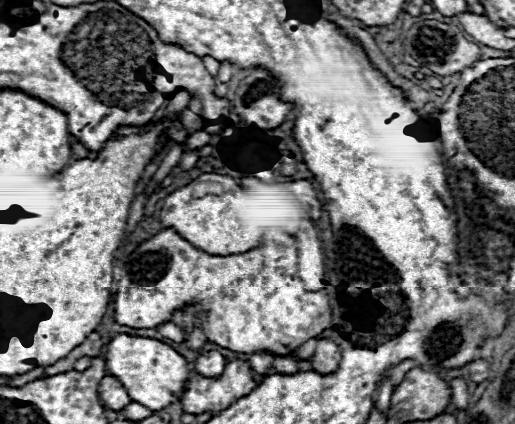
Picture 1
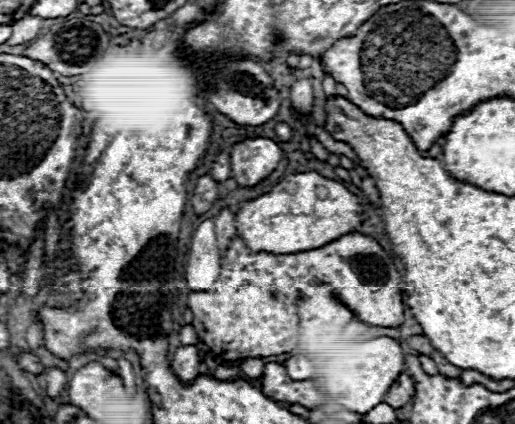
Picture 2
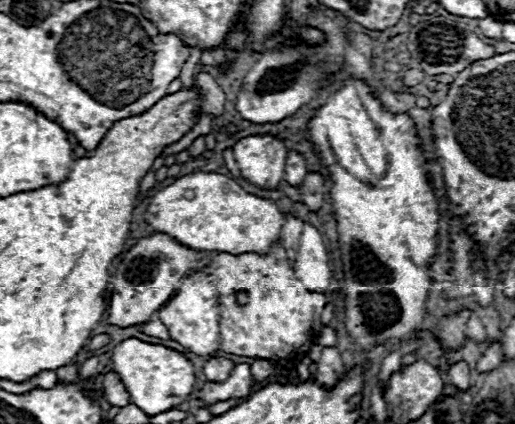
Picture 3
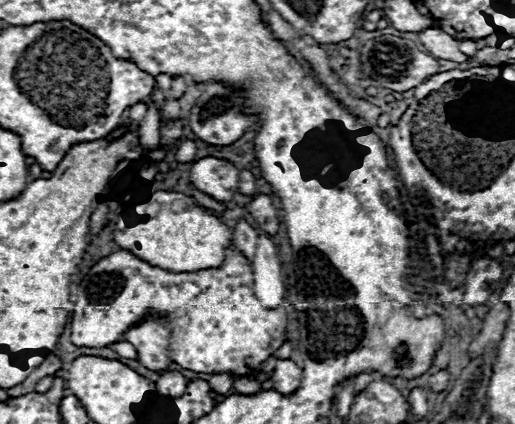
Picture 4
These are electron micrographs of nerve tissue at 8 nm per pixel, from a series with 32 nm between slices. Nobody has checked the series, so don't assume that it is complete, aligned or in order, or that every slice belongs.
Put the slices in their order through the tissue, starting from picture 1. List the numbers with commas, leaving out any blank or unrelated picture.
1, 4, 2, 3

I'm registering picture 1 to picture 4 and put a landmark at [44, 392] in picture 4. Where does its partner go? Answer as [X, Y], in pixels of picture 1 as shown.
[85, 372]

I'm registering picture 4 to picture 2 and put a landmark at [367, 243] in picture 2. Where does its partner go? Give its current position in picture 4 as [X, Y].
[104, 262]

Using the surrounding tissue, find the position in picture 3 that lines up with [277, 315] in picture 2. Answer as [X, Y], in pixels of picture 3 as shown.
[237, 315]

